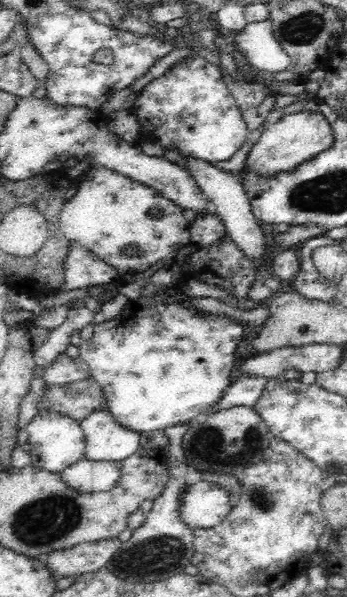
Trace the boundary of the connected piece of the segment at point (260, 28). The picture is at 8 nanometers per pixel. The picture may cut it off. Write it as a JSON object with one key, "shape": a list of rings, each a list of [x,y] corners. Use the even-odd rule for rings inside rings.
{"shape":[[[270,20],[247,23],[245,31],[239,33],[230,44],[259,72],[281,74],[290,64],[289,54],[273,35]]]}

